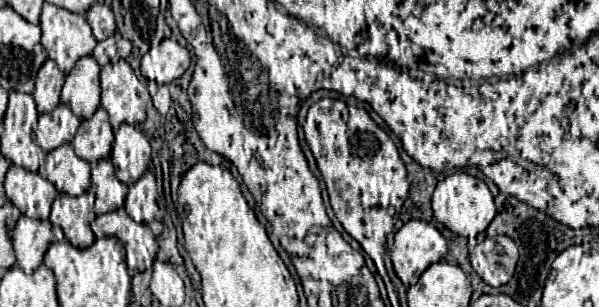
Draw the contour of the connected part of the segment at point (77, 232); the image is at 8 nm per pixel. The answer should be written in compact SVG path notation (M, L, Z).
M88 191L77 198L59 194L53 202L49 219L52 224L61 226L67 242L75 248L87 248L95 242L90 226L96 218L94 203L95 196Z

